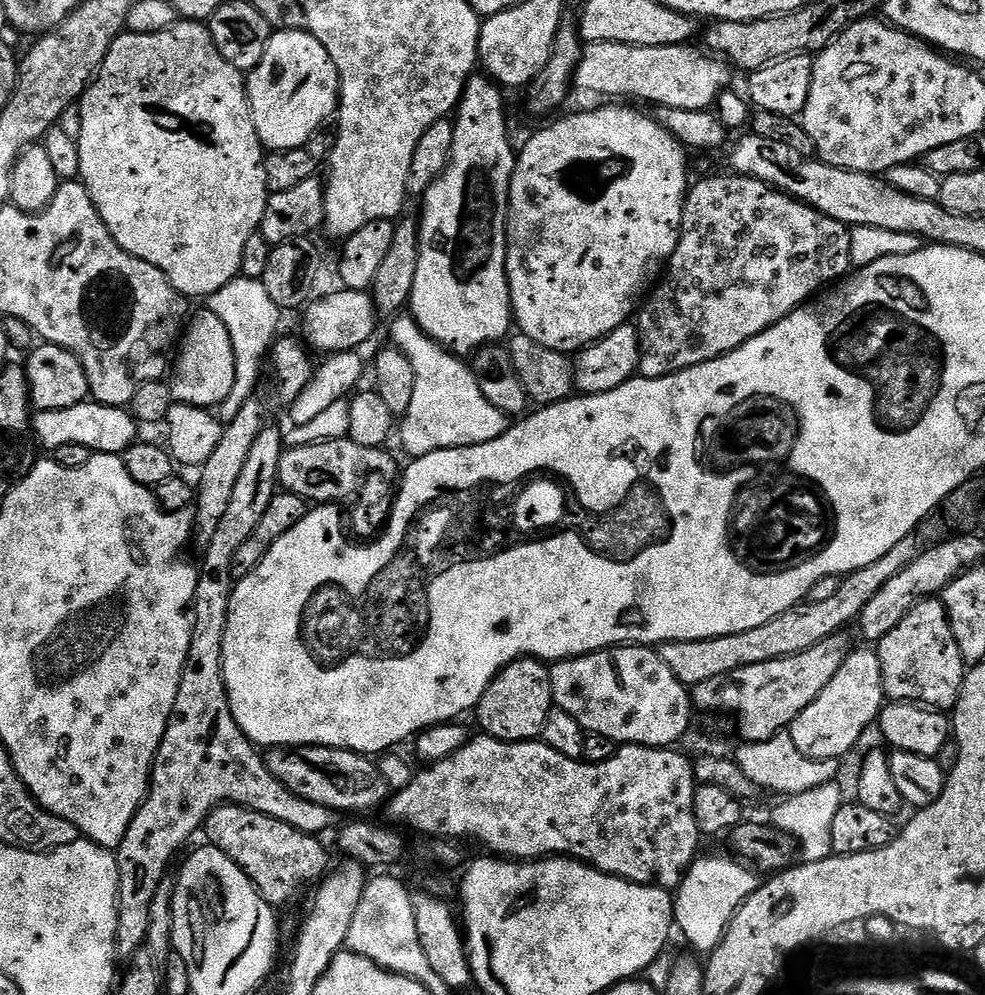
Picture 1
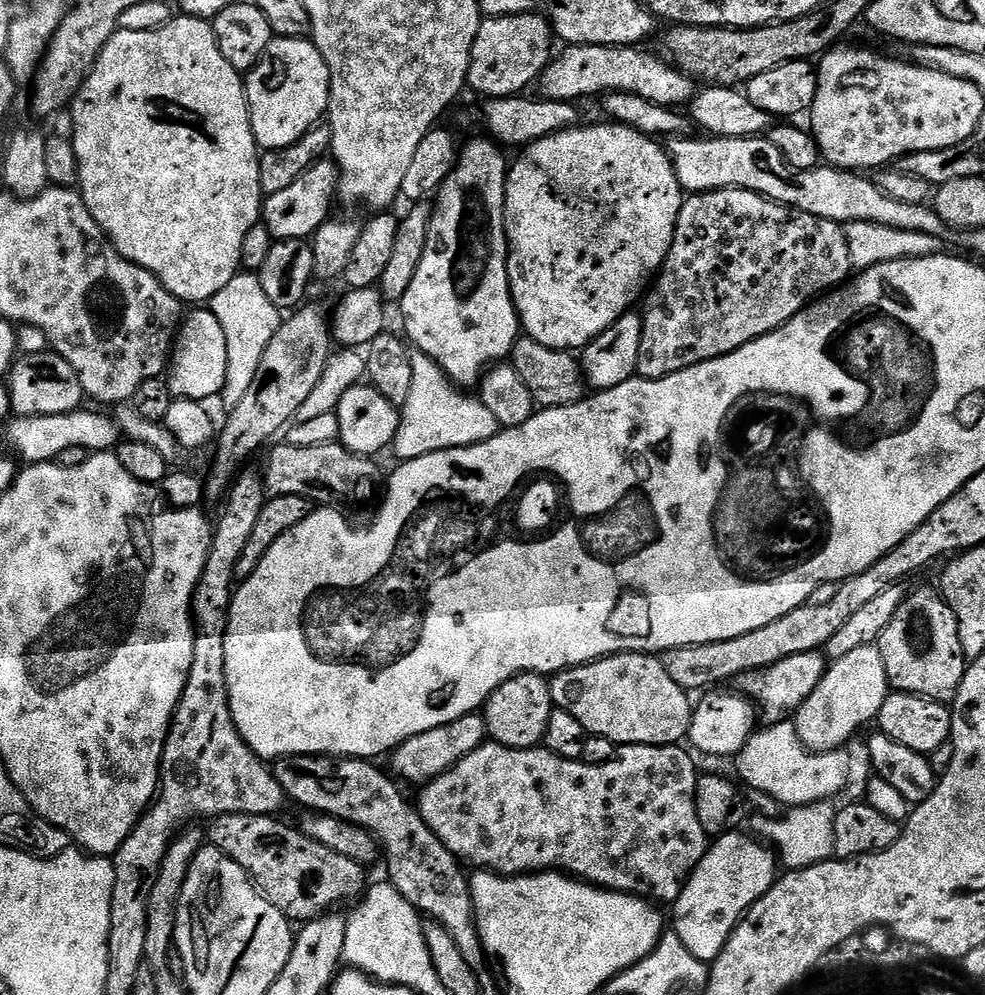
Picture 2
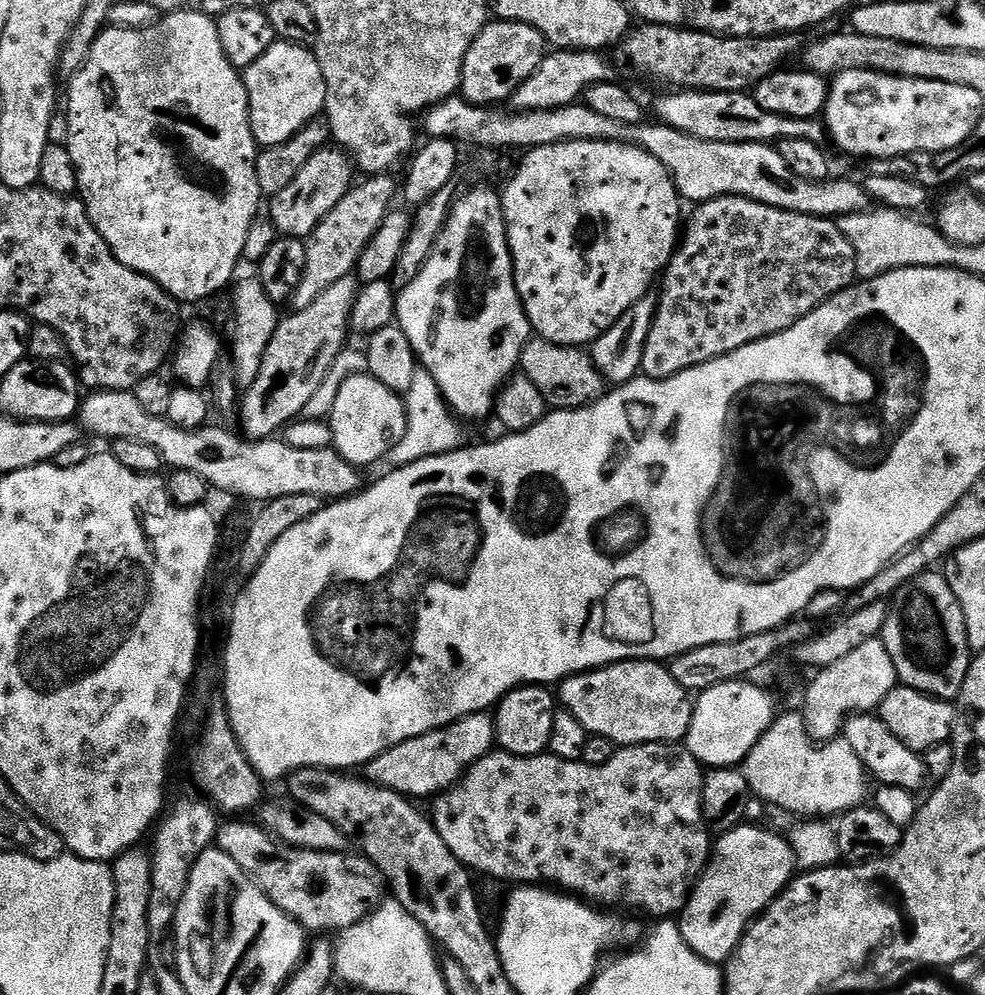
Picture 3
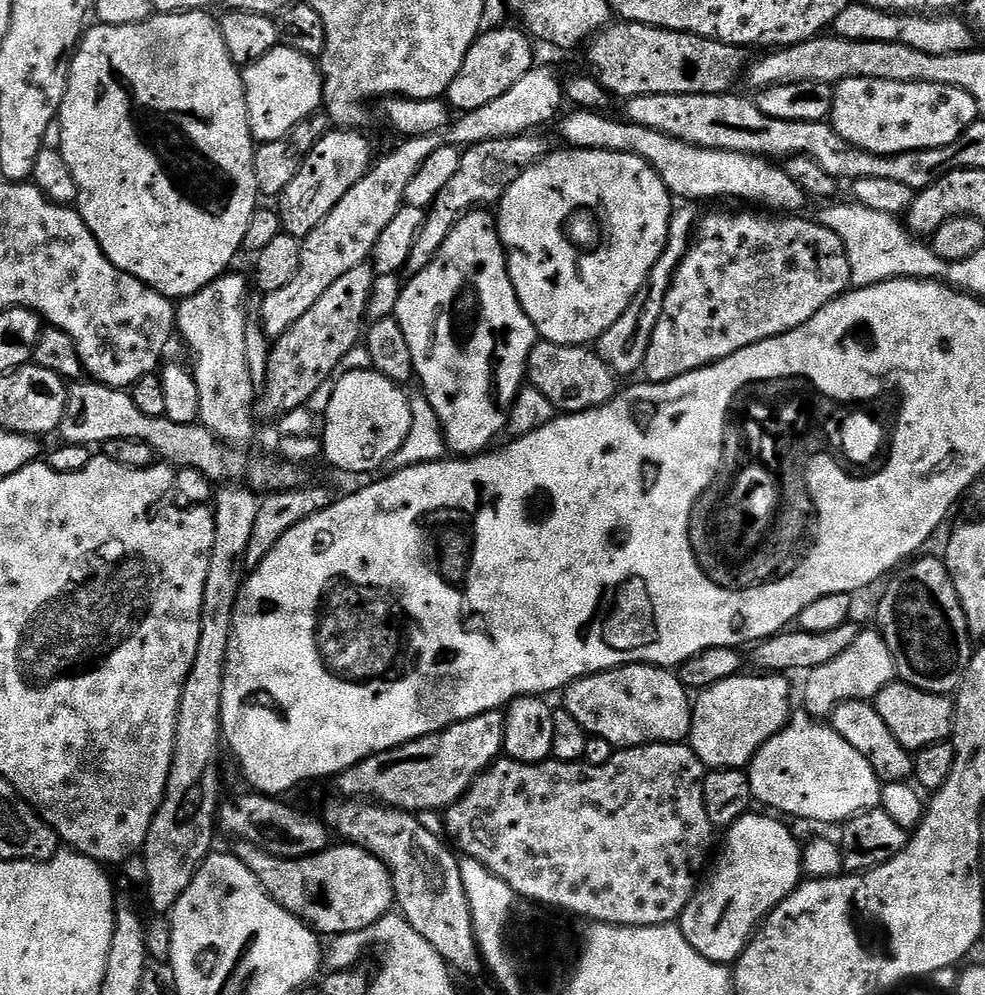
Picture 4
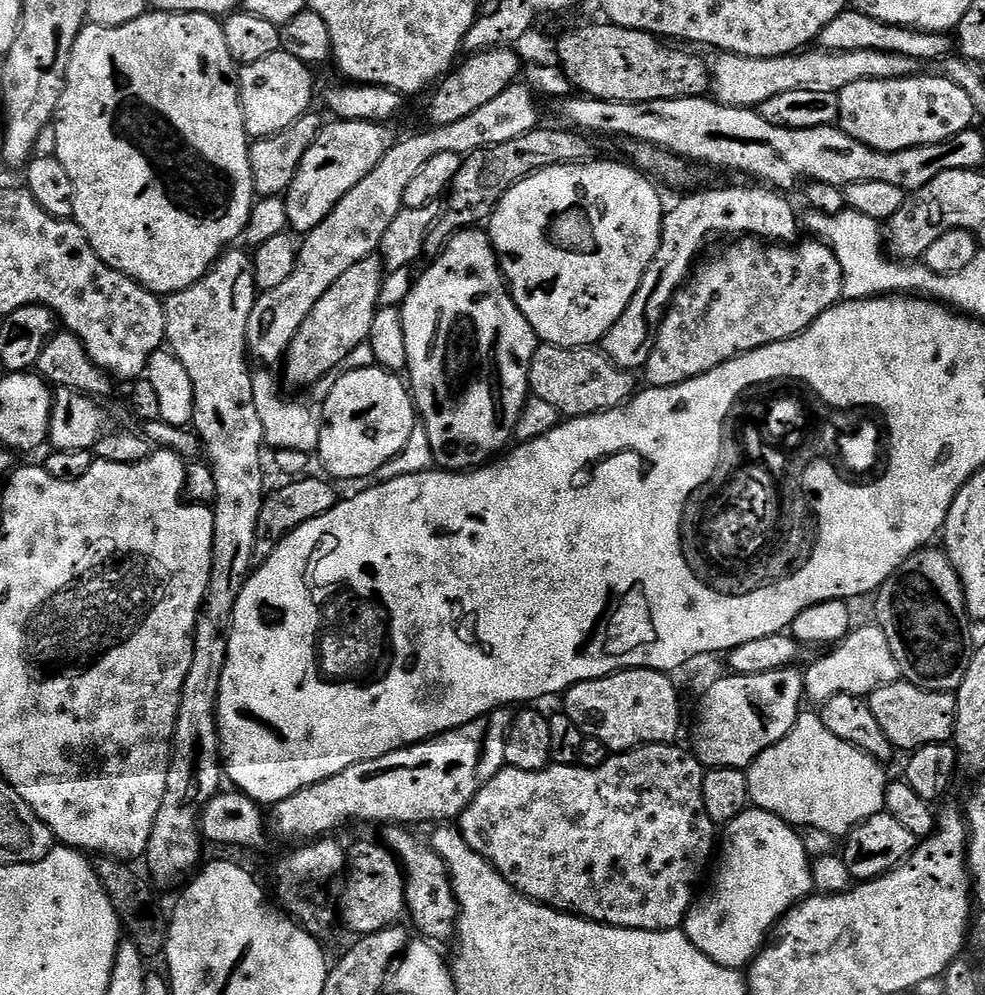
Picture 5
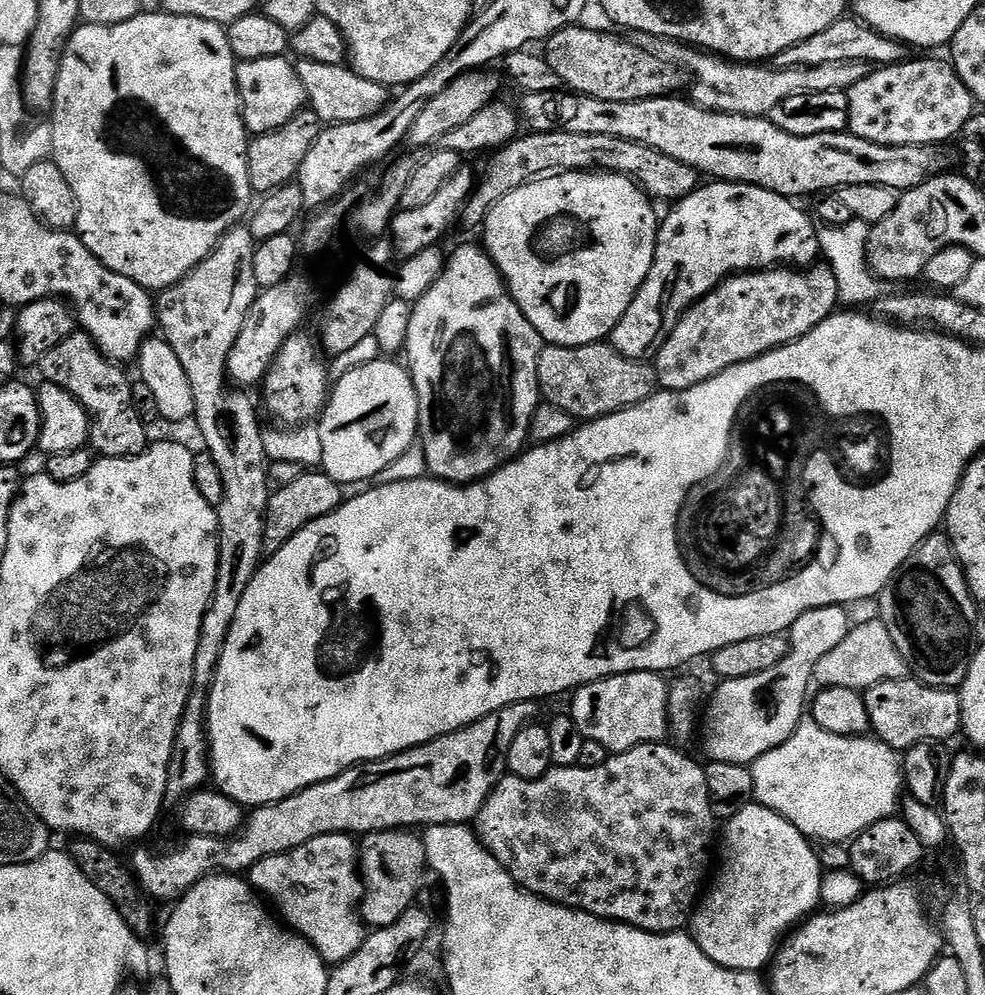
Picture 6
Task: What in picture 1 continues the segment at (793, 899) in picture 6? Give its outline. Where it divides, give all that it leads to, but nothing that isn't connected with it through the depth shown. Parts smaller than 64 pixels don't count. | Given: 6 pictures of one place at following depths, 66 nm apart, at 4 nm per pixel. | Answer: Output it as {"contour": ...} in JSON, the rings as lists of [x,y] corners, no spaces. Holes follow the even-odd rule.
{"contour":[[[701,855],[690,866],[674,892],[674,924],[684,935],[691,951],[696,954],[711,954],[722,942],[734,914],[754,894],[758,887],[757,873],[739,859],[719,860],[716,856]]]}

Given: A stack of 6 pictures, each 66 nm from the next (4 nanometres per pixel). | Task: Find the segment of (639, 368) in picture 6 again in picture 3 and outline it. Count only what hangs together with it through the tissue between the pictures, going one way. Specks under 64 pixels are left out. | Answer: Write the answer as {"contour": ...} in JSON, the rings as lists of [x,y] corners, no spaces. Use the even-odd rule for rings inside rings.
{"contour":[[[533,338],[522,350],[519,371],[526,378],[530,378],[534,386],[538,386],[542,398],[546,398],[548,407],[552,410],[585,408],[587,404],[599,400],[606,391],[606,381],[598,366],[594,366],[591,351],[583,347],[571,348],[549,340]]]}

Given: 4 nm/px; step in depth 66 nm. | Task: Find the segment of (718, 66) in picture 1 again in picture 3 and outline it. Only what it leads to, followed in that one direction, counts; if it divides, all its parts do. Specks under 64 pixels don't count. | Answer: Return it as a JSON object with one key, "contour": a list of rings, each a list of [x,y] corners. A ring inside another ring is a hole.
{"contour":[[[549,51],[538,70],[534,70],[534,74],[530,74],[530,78],[518,86],[510,101],[511,107],[517,112],[533,112],[554,110],[558,106],[577,103],[590,86],[613,79],[612,64],[604,56],[607,55],[600,52]]]}

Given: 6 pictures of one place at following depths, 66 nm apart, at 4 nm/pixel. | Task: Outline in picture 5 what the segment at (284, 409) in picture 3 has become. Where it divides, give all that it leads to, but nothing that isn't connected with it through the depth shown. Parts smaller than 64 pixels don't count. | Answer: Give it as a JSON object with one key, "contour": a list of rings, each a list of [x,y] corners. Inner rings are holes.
{"contour":[[[379,255],[367,256],[362,258],[362,262],[350,266],[350,270],[346,270],[346,274],[342,274],[342,278],[338,278],[322,298],[318,298],[314,310],[306,314],[306,322],[298,326],[298,334],[294,334],[294,342],[290,342],[282,361],[284,376],[290,383],[307,389],[330,374],[330,370],[334,370],[334,366],[354,350],[354,346],[367,341],[370,326],[374,326],[380,308],[380,291],[385,275]]]}

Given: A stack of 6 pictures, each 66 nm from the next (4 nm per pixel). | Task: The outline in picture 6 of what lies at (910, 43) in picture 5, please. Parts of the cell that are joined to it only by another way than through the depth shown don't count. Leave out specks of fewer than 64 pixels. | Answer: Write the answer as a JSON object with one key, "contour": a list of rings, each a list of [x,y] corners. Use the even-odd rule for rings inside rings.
{"contour":[[[841,18],[838,22],[826,26],[826,30],[822,30],[822,34],[814,34],[814,38],[806,38],[800,44],[794,45],[793,48],[779,52],[774,58],[775,67],[813,68],[814,66],[824,66],[826,62],[862,62],[873,66],[887,66],[902,64],[909,59],[909,45],[874,30],[859,18],[848,19]]]}

